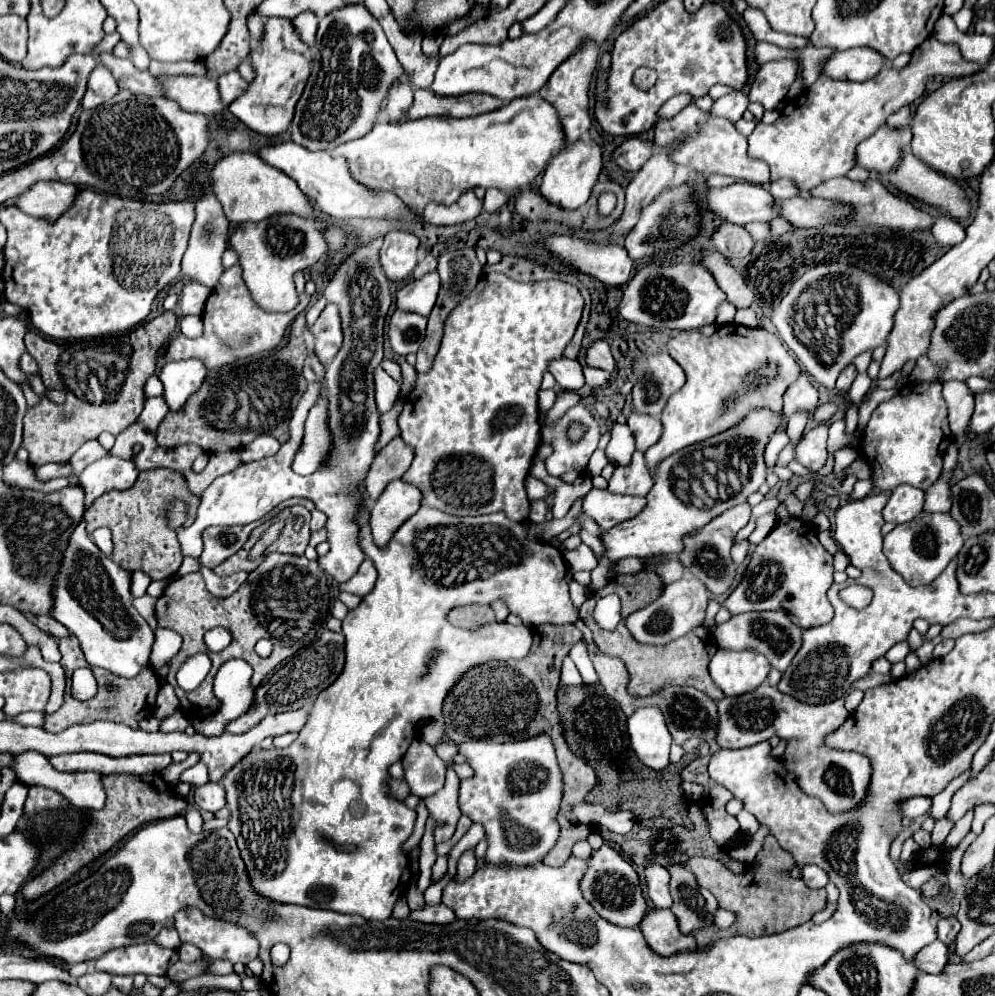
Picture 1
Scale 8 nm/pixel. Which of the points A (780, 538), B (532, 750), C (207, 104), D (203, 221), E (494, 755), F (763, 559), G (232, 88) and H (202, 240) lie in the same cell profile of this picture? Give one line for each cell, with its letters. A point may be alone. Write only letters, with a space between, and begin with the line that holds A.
A F
B E
C
D H
G

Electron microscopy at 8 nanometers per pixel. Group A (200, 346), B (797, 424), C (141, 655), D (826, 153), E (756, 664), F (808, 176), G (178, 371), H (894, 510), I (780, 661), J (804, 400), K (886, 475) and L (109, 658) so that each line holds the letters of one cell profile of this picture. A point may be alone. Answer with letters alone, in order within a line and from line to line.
A
B
C L
D F
E
G
H
I
J
K

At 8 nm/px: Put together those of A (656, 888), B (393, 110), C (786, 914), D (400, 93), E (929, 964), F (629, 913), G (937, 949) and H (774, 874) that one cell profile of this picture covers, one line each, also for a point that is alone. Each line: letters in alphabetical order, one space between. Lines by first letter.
A
B D
C H
E G
F

